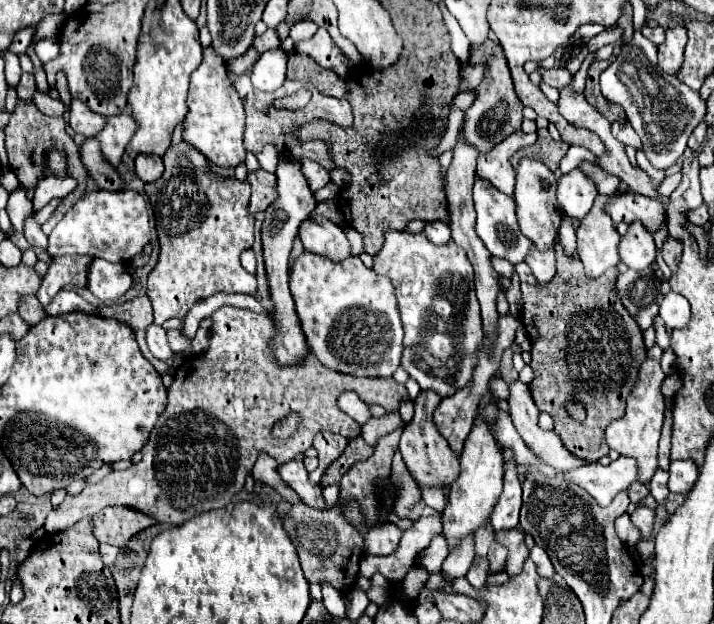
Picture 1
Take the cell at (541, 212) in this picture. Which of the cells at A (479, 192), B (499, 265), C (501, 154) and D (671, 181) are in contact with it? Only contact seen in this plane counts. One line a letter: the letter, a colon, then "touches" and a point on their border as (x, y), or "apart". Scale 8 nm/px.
A: touches (518, 226)
B: apart
C: touches (515, 182)
D: apart

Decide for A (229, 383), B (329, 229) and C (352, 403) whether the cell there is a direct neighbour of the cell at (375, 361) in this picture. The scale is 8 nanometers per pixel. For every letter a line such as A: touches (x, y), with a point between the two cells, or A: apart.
A: touches (345, 374)
B: touches (327, 256)
C: apart

